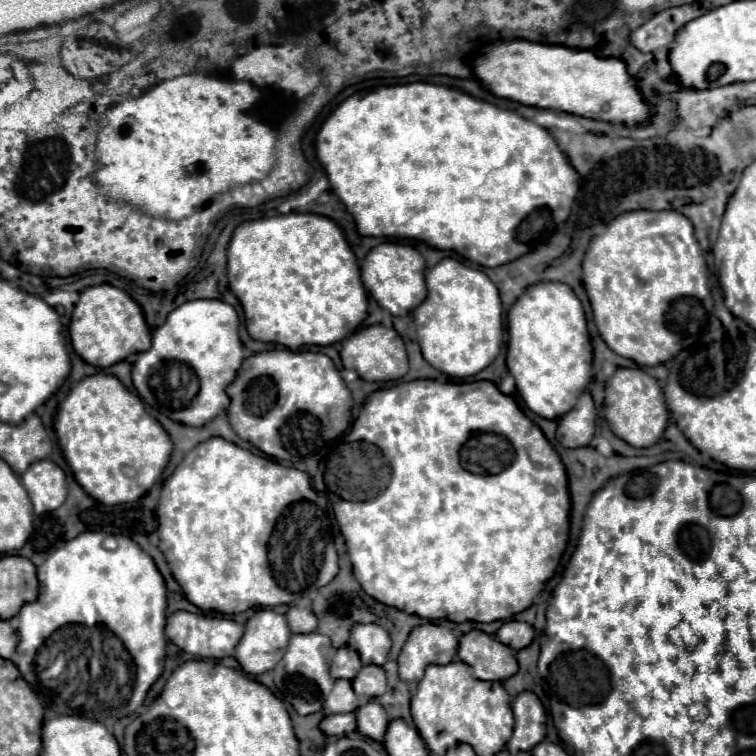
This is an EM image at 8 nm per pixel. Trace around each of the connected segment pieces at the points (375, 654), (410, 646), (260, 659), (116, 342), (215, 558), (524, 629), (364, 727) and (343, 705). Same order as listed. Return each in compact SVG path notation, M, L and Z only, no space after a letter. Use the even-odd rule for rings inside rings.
M358 623L350 631L348 645L358 651L362 665L384 665L390 651L390 635L376 623Z
M424 623L412 629L398 657L398 673L402 681L420 681L426 665L446 665L458 649L456 635L440 625Z
M260 609L248 619L234 657L248 675L260 675L274 669L282 659L290 635L284 615L278 615L272 609Z
M94 285L80 293L70 323L70 339L74 351L90 365L106 369L126 357L150 349L150 327L144 321L140 305L122 289L112 285Z
M212 437L188 451L182 463L164 481L162 507L158 503L156 509L160 551L164 553L184 597L202 611L216 611L222 615L236 615L252 607L276 607L282 603L294 605L294 593L274 585L268 565L268 539L280 513L290 503L302 499L318 501L318 493L312 491L310 477L304 471L254 455L222 437Z
M508 621L498 629L496 637L504 645L510 645L510 649L518 651L518 649L524 649L532 643L534 627L528 623L520 623L520 621Z
M366 703L356 711L356 719L358 719L358 731L374 741L382 741L386 727L388 727L388 715L384 711L382 705L378 703Z
M338 679L334 683L334 689L330 691L330 697L326 697L324 711L326 713L348 713L348 711L356 711L356 709L358 709L358 697L352 691L350 681Z

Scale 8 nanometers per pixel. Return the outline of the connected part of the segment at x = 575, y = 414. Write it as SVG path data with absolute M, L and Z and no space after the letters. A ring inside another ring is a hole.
M584 391L582 397L578 399L578 405L558 421L556 439L560 441L562 447L570 447L570 449L584 447L590 443L594 431L596 431L594 401L590 393Z

